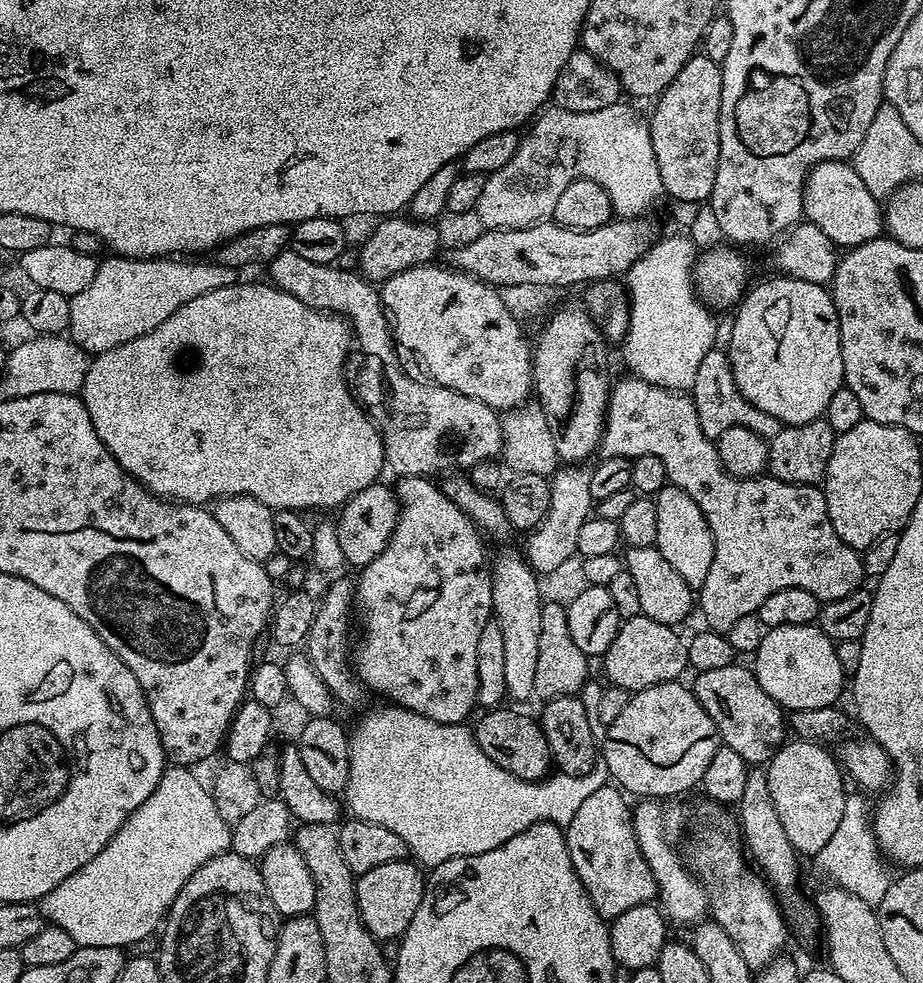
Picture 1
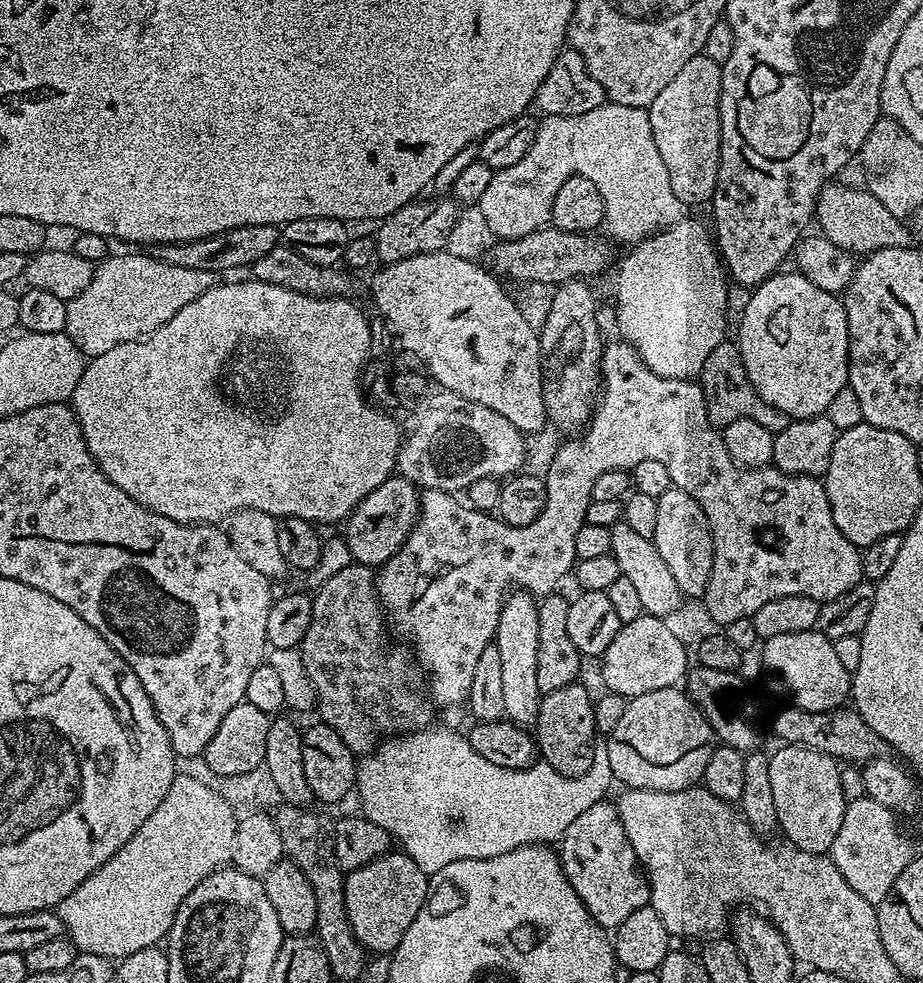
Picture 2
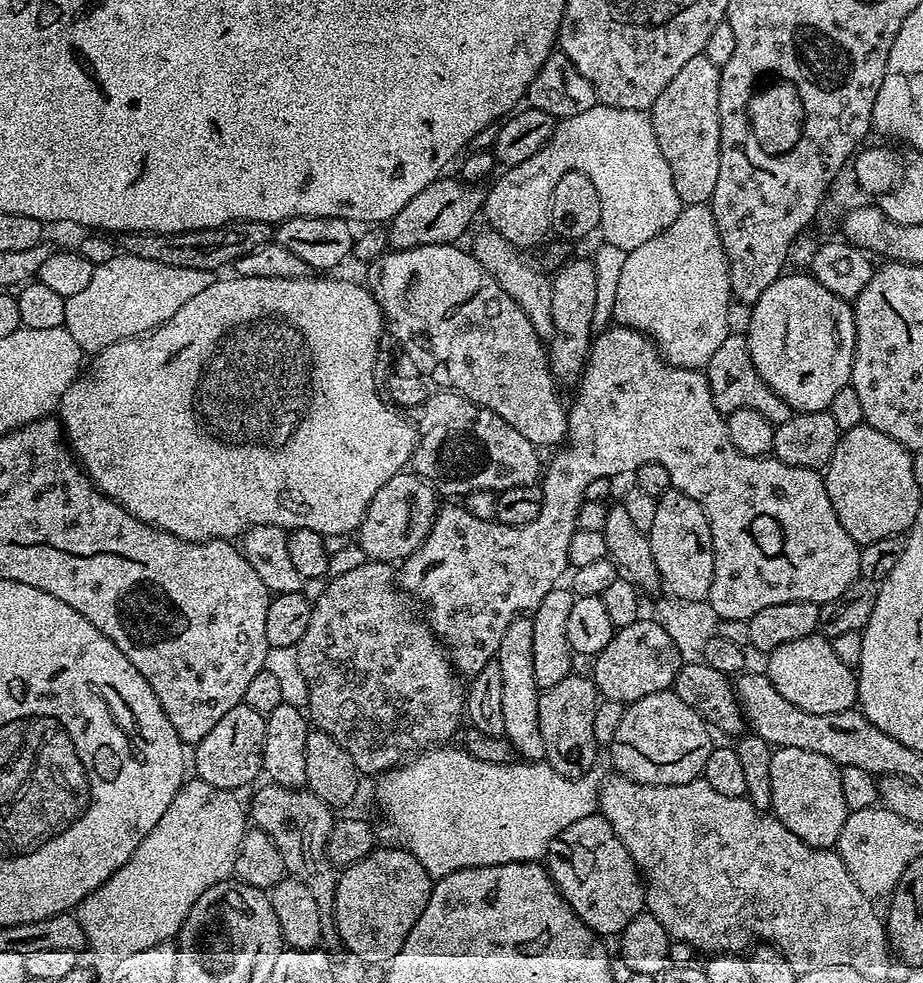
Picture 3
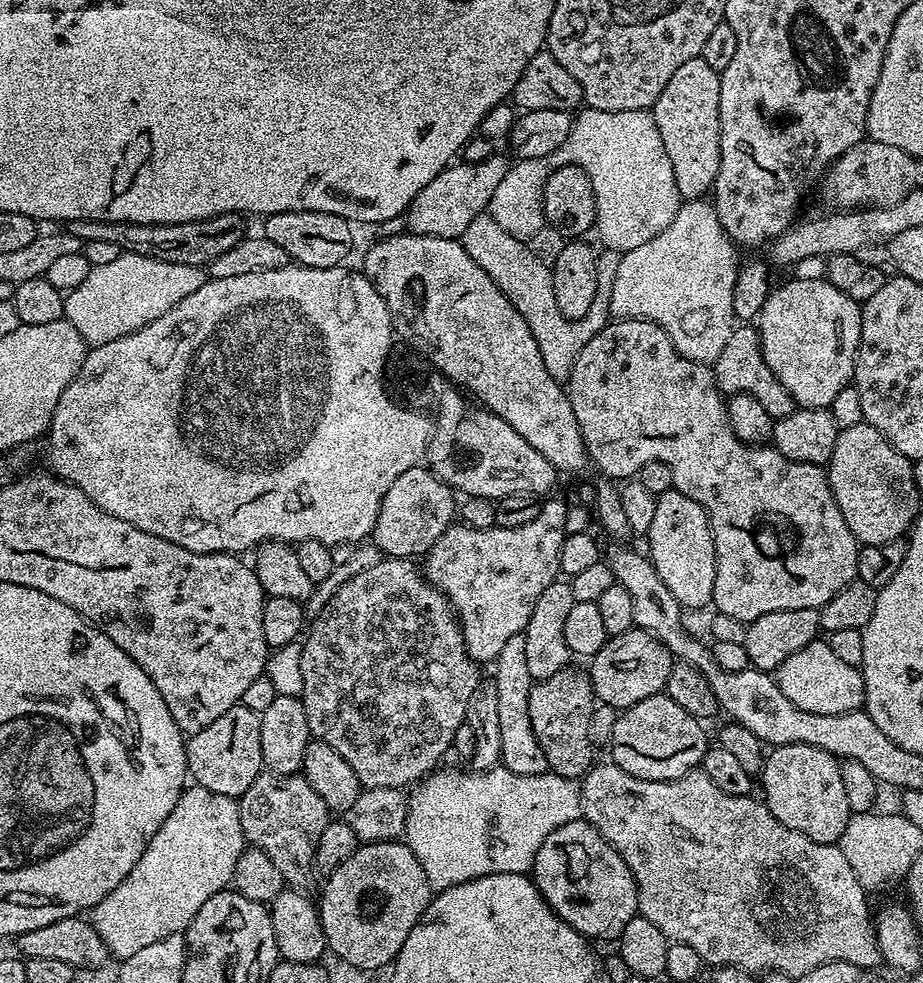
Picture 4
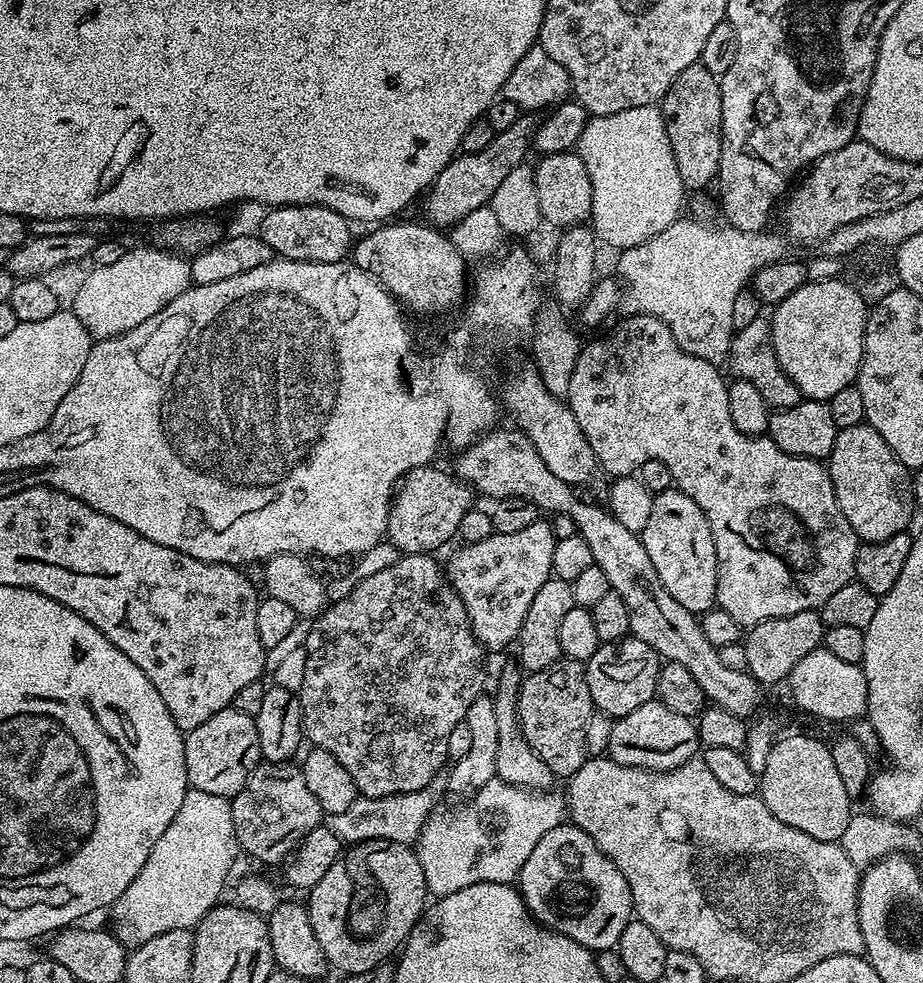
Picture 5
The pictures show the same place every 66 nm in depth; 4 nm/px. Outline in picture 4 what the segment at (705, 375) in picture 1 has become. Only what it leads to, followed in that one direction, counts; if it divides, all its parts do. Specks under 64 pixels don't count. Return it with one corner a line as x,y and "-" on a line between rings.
733,327
730,338
726,338
726,347
722,349
722,354
718,354
711,370
716,376
716,385
725,397
750,394
750,398
761,404
766,409
766,414
772,416
773,421
786,418
786,414
794,414
797,410
798,406
790,390
786,390
786,386
782,386
782,382
774,378
774,370
766,366
764,355
760,353
760,333
755,327

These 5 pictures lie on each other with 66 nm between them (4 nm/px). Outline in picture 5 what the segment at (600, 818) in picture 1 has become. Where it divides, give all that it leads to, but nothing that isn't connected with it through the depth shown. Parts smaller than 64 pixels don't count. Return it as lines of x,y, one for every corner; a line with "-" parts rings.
571,822
554,826
554,830
542,834
538,846
534,846
530,858
526,858
526,866
522,866
518,891
534,920
545,928
551,928
552,931
560,932
566,938
591,948
596,954
615,949
620,943
622,930
626,930
628,923
634,919
630,886
626,878
622,878
622,870
618,870
618,866
614,866
612,859
602,854
602,850
598,850
590,834

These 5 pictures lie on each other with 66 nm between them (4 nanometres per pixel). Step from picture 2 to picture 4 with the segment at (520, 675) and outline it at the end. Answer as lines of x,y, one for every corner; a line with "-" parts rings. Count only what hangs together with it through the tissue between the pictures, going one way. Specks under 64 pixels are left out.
523,635
510,638
510,642
502,646
502,654
496,656
494,667
494,683
498,690
498,719
502,733
500,764
514,774
523,776
549,771
546,754
542,754
542,746
538,746
538,738
534,738
534,726
530,726
528,706
534,681
530,678
530,666
526,663
526,642

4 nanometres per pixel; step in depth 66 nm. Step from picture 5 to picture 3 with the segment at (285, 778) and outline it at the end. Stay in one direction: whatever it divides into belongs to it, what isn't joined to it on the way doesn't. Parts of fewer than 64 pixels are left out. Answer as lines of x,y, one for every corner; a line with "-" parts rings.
271,782
265,783
265,785
265,788
258,789
252,796
252,808
250,804
251,823
255,827
261,828
272,839
274,846
278,846
278,854
282,854
285,873
291,879
302,882
302,886
306,886
306,890
310,890
310,894
314,894
314,898
318,902
318,910
322,916
323,943
325,945
332,943
335,945
338,937
336,935
336,922
332,919
331,914
334,906
338,872
328,860
327,853
328,835
334,823
333,809
329,808
327,804
323,804
316,795
304,788
283,788

